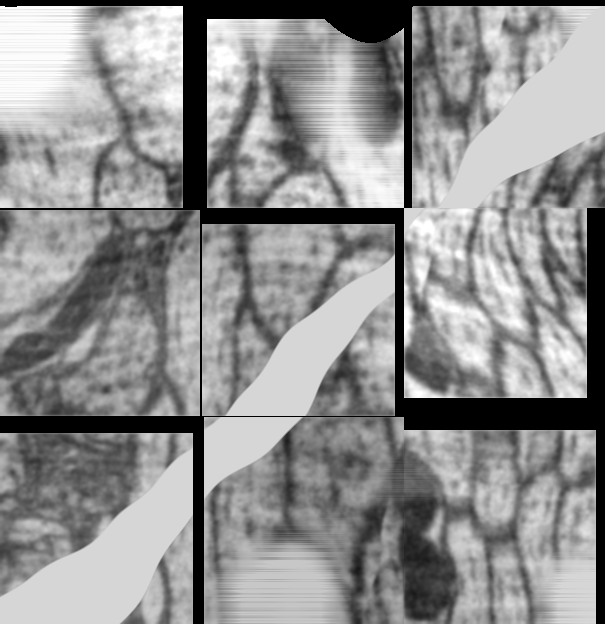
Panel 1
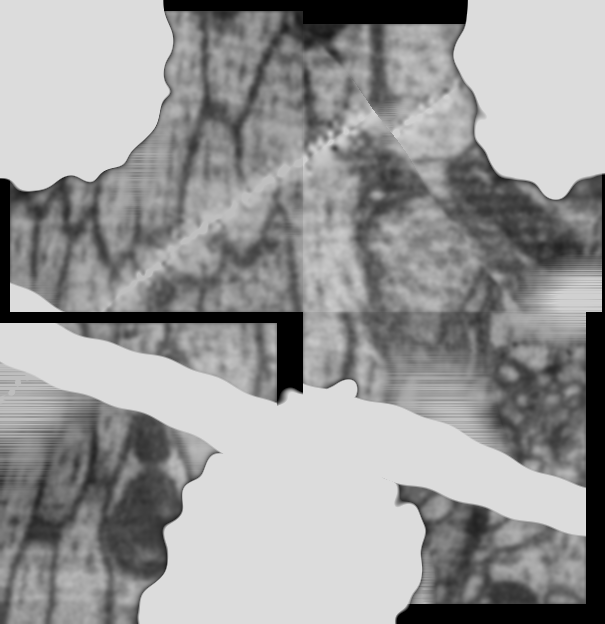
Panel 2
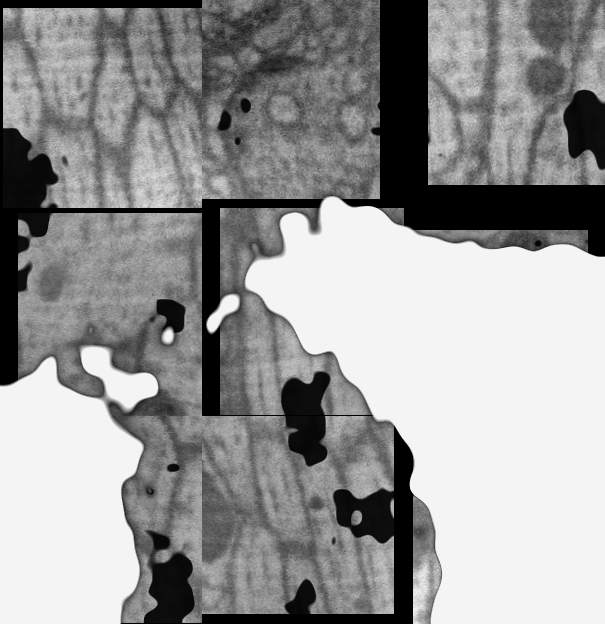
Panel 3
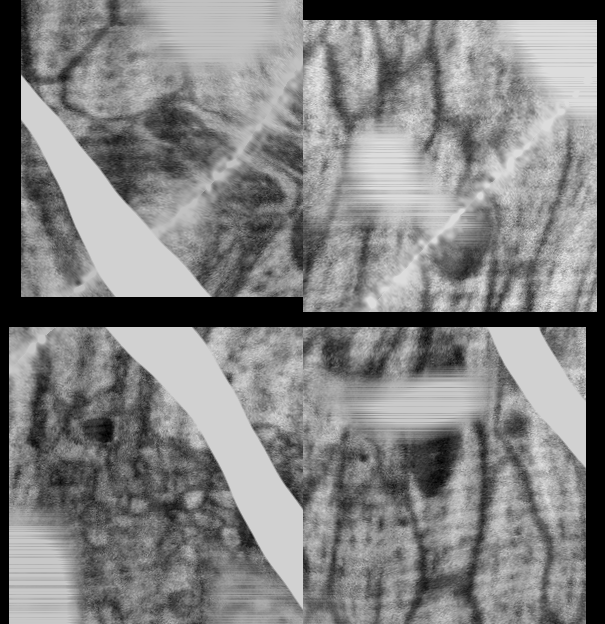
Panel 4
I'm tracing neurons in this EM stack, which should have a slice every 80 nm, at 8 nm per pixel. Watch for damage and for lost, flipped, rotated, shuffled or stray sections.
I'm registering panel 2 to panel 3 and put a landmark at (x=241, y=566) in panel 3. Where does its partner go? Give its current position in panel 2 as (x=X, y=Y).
(x=95, y=580)

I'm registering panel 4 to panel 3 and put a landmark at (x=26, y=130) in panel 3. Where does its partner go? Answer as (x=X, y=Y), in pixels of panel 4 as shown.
(x=455, y=35)

